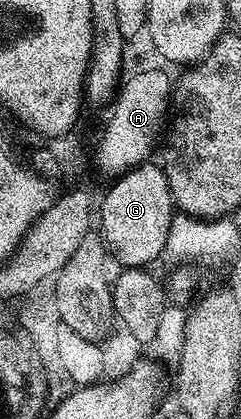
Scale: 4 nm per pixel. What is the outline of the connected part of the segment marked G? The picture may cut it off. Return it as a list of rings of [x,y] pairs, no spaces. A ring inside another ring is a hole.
[[[142,164],[118,177],[113,187],[99,202],[99,226],[108,253],[118,258],[122,267],[148,267],[149,262],[159,259],[165,253],[167,232],[175,213],[175,203],[164,169],[160,165]]]

